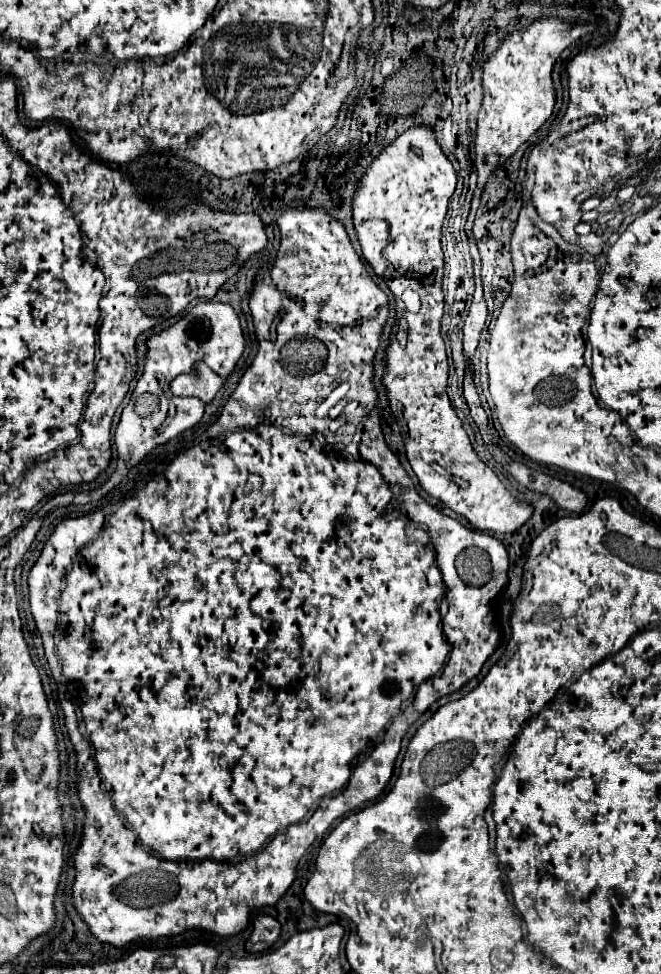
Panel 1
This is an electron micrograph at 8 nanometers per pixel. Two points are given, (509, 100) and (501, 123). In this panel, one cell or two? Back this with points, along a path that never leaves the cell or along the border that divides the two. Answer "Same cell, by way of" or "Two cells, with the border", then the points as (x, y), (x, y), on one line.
Same cell, by way of (509, 113)

